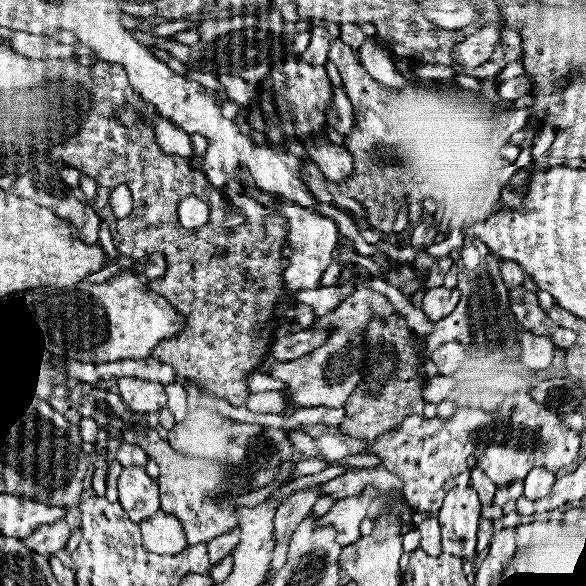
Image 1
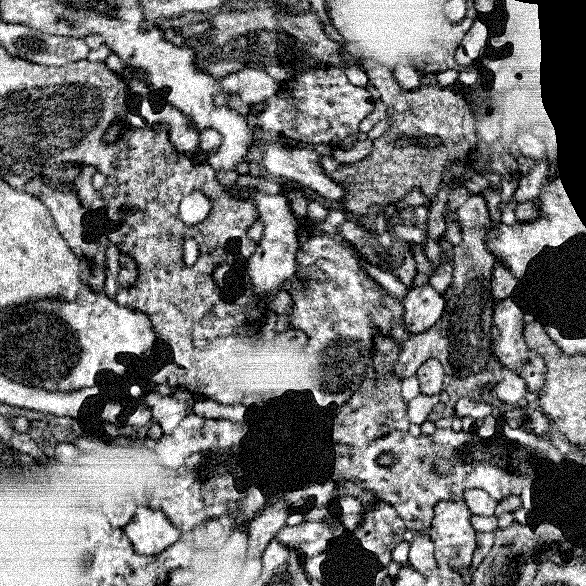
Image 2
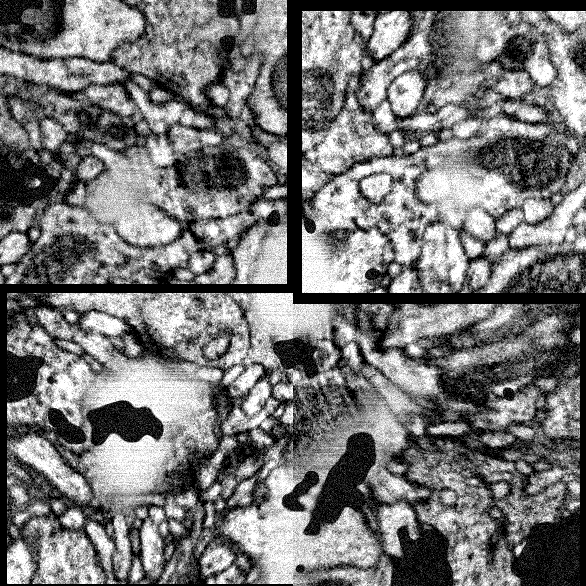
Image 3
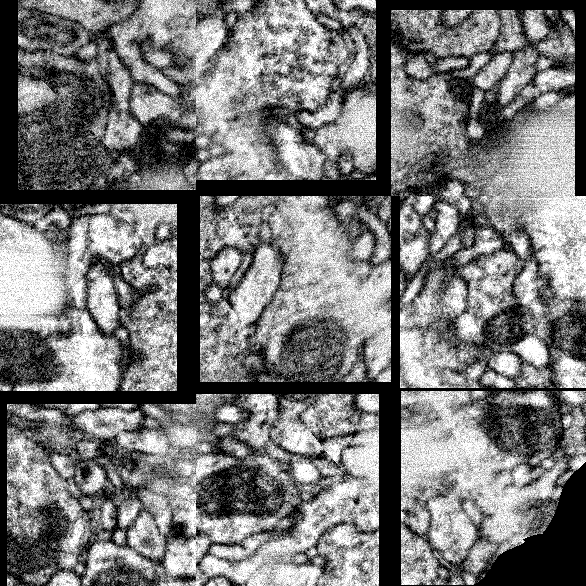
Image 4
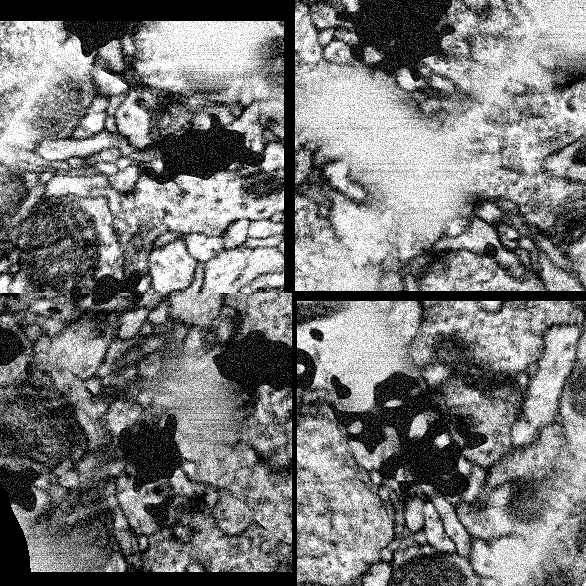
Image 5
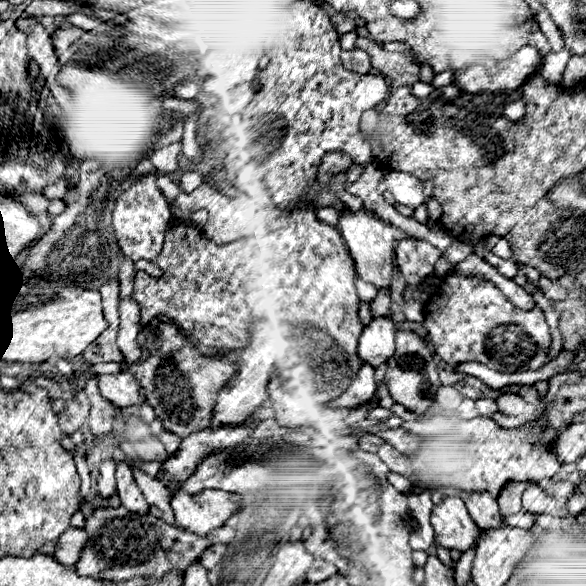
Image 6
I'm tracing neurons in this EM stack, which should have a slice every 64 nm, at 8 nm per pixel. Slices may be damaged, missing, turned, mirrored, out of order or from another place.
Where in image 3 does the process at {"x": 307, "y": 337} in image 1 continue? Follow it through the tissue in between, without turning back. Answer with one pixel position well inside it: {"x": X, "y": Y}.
{"x": 241, "y": 85}

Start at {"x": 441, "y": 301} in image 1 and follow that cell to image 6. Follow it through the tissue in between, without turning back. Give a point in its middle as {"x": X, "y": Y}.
{"x": 378, "y": 345}

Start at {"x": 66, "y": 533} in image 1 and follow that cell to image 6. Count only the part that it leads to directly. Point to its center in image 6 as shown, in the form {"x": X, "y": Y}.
{"x": 69, "y": 547}

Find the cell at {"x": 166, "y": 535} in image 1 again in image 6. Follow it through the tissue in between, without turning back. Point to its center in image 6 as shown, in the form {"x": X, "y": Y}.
{"x": 198, "y": 514}

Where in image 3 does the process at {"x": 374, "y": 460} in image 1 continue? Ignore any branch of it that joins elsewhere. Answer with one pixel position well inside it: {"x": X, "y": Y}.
{"x": 278, "y": 191}

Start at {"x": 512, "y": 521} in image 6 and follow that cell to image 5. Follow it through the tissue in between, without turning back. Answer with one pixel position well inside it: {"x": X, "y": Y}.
{"x": 272, "y": 242}

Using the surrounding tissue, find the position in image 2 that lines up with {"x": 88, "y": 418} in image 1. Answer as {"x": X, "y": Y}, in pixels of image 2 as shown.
{"x": 63, "y": 445}

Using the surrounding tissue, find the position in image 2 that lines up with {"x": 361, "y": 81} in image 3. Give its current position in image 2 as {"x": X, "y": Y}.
{"x": 394, "y": 354}

